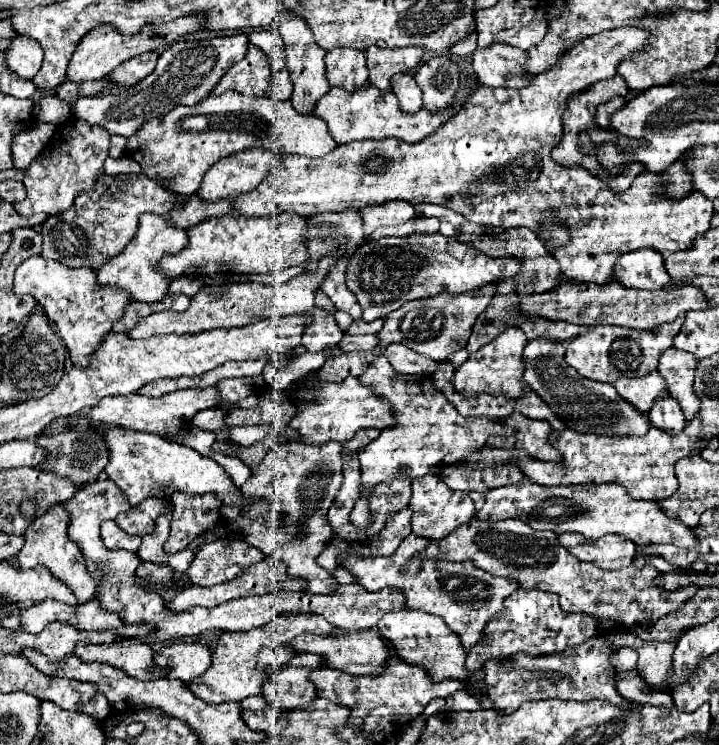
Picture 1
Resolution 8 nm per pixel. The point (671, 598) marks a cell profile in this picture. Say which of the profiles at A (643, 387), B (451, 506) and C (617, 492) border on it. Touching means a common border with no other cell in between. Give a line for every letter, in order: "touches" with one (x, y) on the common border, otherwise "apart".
A: apart
B: touches (453, 529)
C: touches (519, 520)

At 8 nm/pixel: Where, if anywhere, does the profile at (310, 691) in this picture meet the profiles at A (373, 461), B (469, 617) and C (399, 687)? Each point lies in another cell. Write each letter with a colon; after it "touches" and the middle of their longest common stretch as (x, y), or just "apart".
A: apart
B: apart
C: touches (313, 683)

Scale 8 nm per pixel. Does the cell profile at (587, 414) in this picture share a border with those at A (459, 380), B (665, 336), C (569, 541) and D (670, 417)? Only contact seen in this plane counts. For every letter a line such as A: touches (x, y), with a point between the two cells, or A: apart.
A: touches (523, 363)
B: touches (578, 372)
C: apart
D: touches (649, 419)

